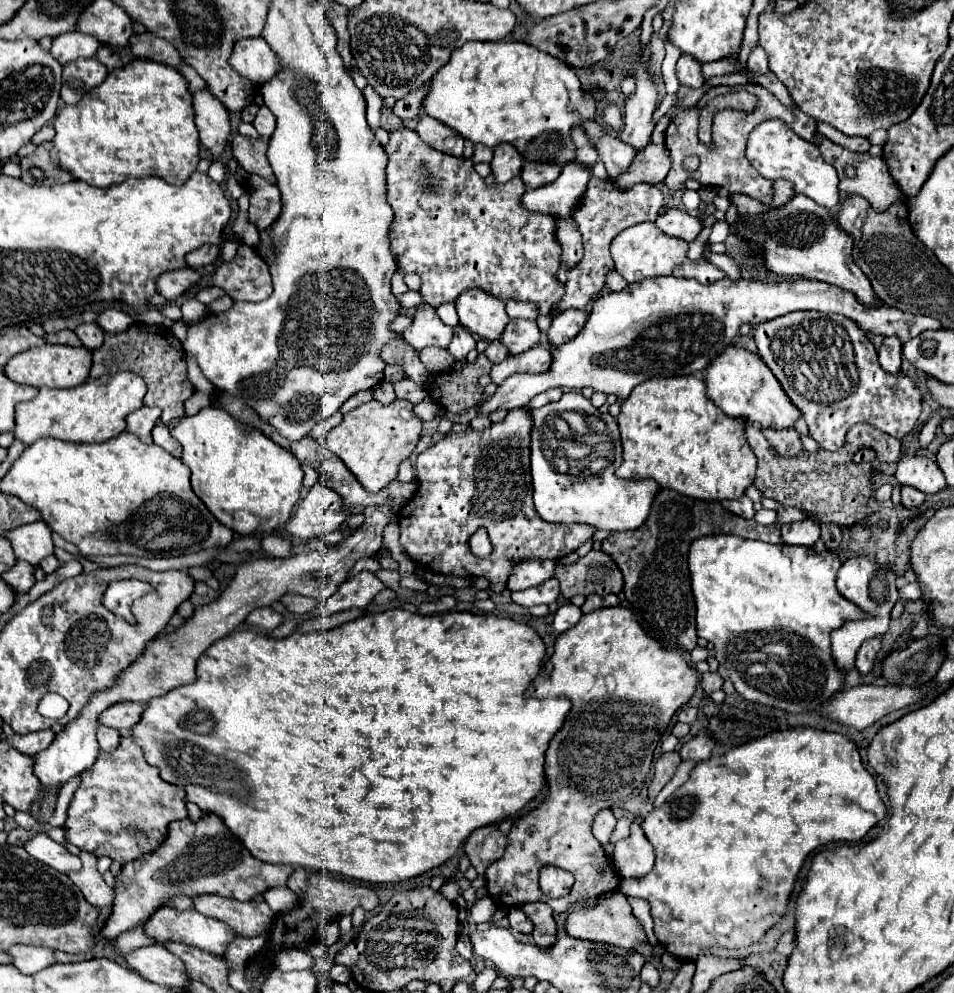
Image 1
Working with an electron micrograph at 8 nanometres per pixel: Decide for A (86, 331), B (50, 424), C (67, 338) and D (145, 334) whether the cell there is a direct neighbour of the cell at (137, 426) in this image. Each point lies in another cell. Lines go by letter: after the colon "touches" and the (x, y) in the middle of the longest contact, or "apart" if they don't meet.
A: apart
B: touches (129, 414)
C: apart
D: touches (157, 407)

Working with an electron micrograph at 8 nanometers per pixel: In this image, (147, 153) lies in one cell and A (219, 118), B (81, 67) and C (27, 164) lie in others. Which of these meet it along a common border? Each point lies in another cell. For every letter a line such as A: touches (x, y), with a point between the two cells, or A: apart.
A: touches (194, 119)
B: touches (89, 91)
C: touches (57, 164)

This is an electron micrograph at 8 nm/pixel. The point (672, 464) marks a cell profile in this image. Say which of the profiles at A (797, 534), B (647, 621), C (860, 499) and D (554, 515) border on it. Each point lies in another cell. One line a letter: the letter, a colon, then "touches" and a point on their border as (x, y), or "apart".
A: apart
B: touches (688, 495)
C: touches (751, 451)
D: touches (639, 479)

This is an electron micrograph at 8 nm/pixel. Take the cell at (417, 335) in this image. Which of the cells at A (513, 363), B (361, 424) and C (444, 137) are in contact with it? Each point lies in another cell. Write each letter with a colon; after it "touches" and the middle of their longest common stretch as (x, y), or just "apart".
A: apart
B: apart
C: apart

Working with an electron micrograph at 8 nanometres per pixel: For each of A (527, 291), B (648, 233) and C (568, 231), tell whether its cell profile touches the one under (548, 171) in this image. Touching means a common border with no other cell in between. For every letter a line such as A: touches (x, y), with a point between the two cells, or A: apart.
A: touches (522, 182)
B: apart
C: apart

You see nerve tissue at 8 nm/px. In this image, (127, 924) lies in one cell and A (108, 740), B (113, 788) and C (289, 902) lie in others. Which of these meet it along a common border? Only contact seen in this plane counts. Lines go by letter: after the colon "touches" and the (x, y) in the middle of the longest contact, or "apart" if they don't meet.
A: apart
B: touches (160, 845)
C: touches (272, 887)

